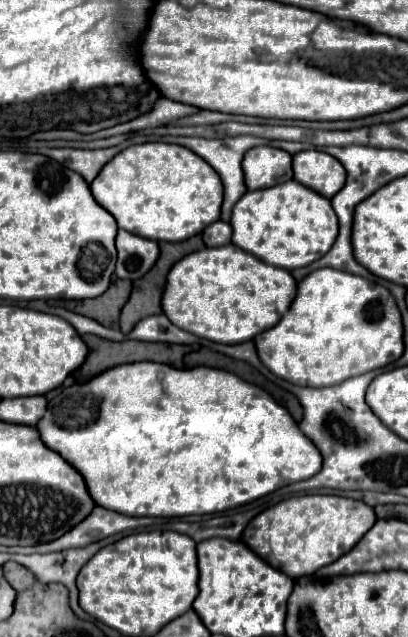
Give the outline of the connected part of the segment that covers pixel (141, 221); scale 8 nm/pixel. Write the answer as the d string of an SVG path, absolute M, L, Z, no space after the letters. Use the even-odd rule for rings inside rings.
M165 142L137 144L119 152L111 162L107 162L107 166L103 166L99 176L91 182L91 192L95 200L109 214L113 214L119 228L155 242L161 242L161 240L183 242L195 234L201 234L211 222L219 220L221 202L223 202L223 184L219 174L195 152L183 146L165 144Z

